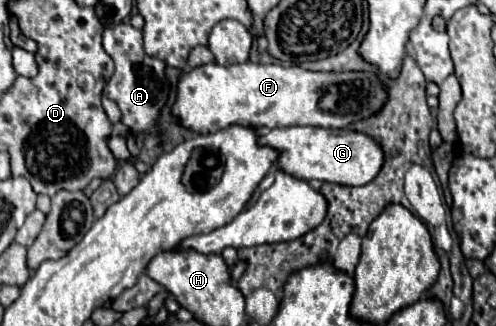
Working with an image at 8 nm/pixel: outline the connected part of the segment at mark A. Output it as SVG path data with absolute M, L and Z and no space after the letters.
M118 23L118 27L104 29L104 49L114 59L116 71L104 87L104 95L118 103L122 111L122 123L130 127L132 133L154 131L154 123L160 115L160 107L168 99L168 79L164 75L164 63L160 59L148 57L142 49L142 31L128 23Z

